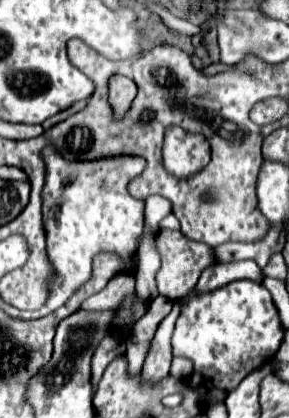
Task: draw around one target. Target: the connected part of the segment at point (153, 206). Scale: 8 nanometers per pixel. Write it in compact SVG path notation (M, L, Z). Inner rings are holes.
M152 195L146 199L146 229L144 235L150 231L158 231L160 219L164 219L170 213L170 201L160 195Z

